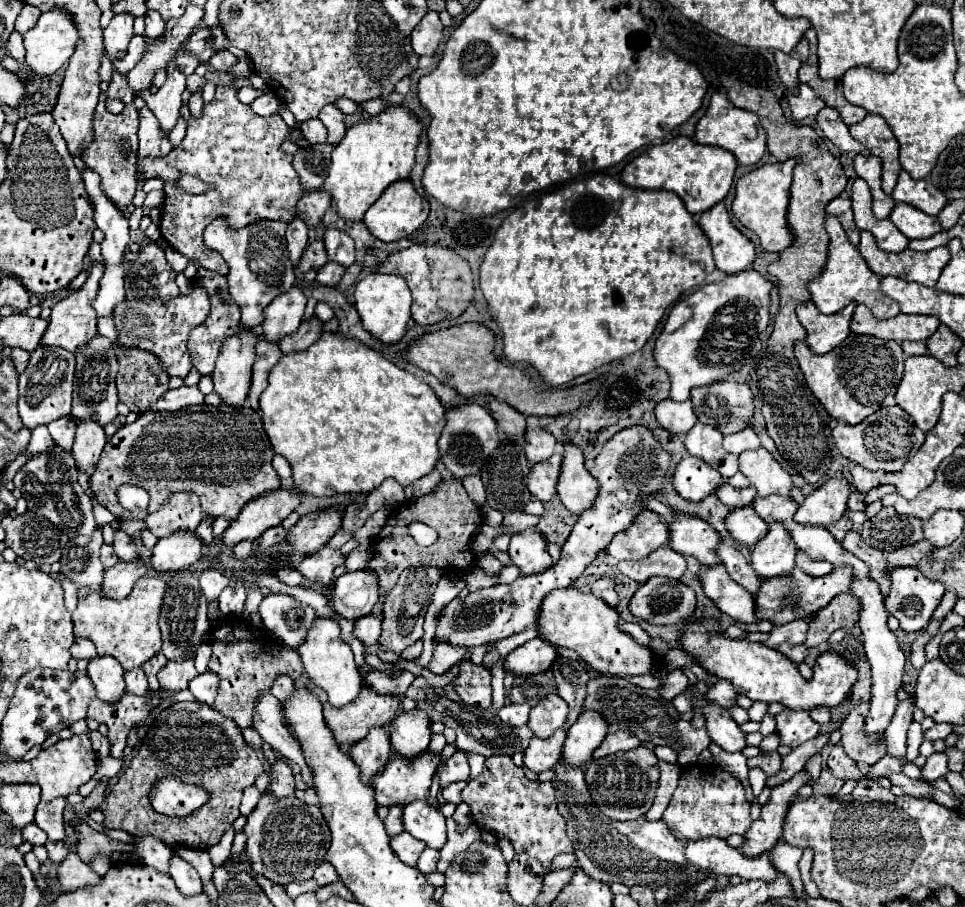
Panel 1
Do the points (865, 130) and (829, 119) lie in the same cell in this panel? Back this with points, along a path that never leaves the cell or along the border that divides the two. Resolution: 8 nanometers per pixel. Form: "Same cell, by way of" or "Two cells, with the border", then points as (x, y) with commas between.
Two cells, with the border (849, 126), (850, 133), (854, 136), (854, 139), (862, 143), (864, 147), (867, 147), (870, 150), (871, 154)

